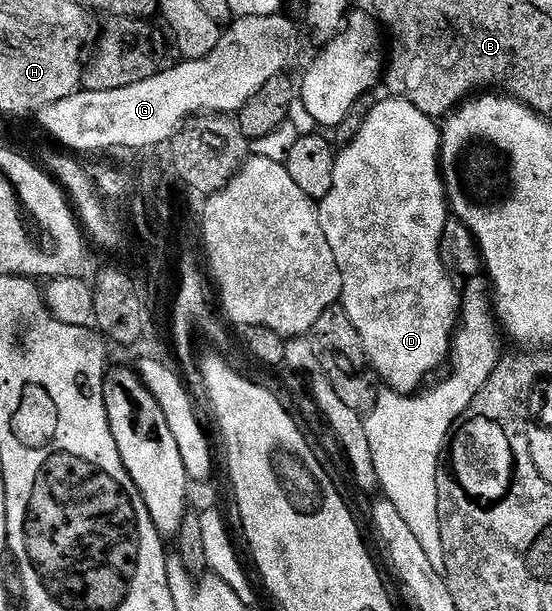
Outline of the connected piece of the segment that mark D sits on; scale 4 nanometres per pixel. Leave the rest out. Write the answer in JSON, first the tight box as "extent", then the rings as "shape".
{"extent":[319,99,463,393],"shape":[[[378,99],[377,105],[363,122],[362,129],[355,135],[354,140],[337,152],[335,182],[331,182],[331,194],[319,201],[319,222],[323,226],[323,234],[327,234],[327,242],[331,242],[331,254],[335,254],[335,262],[343,278],[340,307],[344,308],[347,318],[351,318],[355,330],[359,330],[359,338],[363,338],[367,358],[383,381],[384,387],[394,392],[416,393],[426,383],[424,380],[451,356],[463,296],[459,288],[453,285],[454,277],[446,272],[445,264],[441,260],[441,239],[445,229],[441,211],[444,213],[446,208],[445,183],[441,181],[441,130],[438,121],[423,114],[423,110],[415,110],[415,106],[411,106],[411,102],[406,100]]]}

